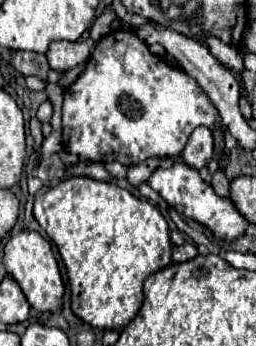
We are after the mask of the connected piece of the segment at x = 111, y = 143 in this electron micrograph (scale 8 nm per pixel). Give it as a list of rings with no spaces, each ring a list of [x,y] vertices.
[[[110,32],[104,36],[94,54],[88,58],[86,72],[64,90],[62,104],[62,142],[64,150],[90,162],[120,162],[124,166],[140,164],[148,158],[180,156],[188,136],[194,128],[206,126],[210,130],[224,128],[222,118],[200,88],[184,70],[166,64],[160,56],[152,54],[148,46],[134,32]]]

